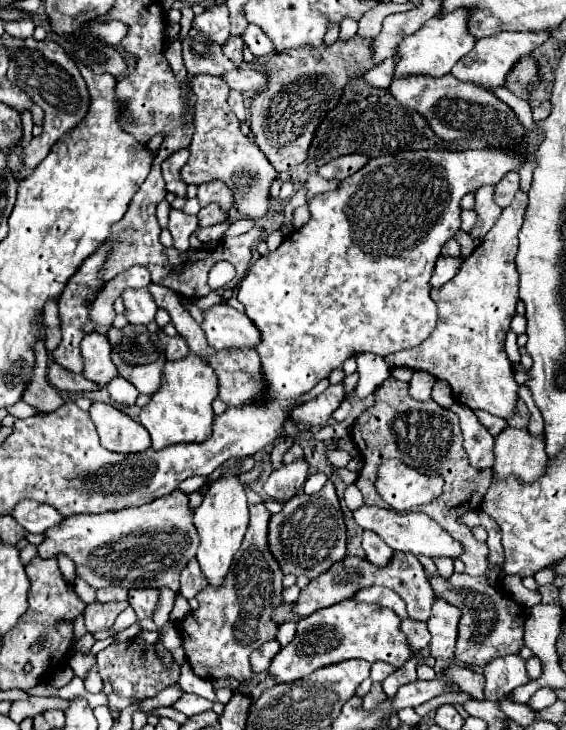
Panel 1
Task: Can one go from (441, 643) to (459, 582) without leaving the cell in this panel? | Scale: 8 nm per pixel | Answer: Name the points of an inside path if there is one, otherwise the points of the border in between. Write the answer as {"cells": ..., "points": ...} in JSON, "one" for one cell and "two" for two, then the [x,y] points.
{"cells":"two","points":[[435,596],[445,599],[448,603],[454,604],[461,611],[461,619],[459,620],[458,625],[458,638],[456,641],[454,658]]}

